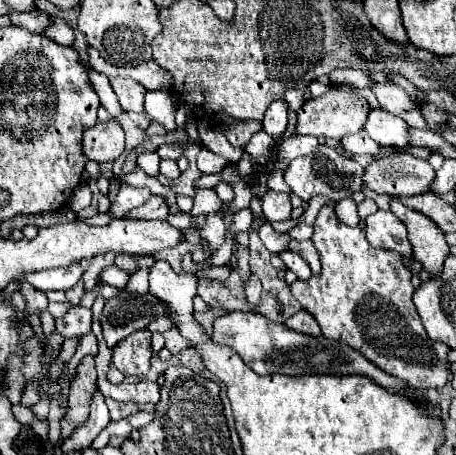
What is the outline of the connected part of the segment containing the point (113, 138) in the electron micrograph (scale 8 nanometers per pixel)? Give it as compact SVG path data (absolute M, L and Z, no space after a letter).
M115 120L97 122L93 128L83 132L83 152L97 164L113 162L123 154L123 130Z

